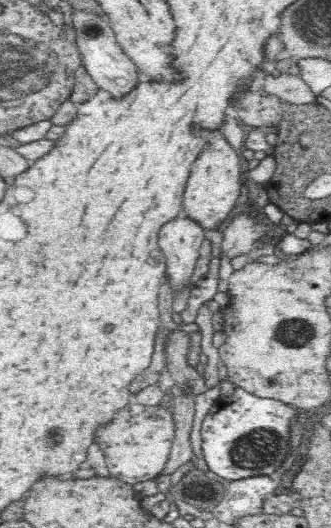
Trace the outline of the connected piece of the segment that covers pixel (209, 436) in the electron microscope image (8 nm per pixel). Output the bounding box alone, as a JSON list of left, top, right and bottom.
[202,388,293,480]

